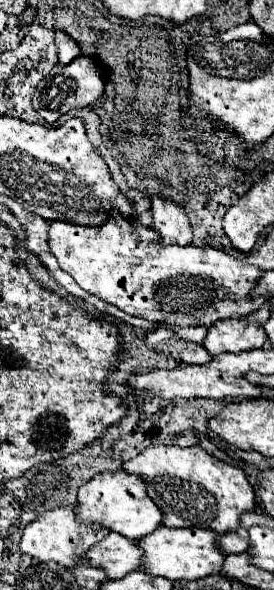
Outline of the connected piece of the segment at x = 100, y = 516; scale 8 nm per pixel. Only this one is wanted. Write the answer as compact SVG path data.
M120 470L120 472L102 472L78 488L76 520L80 524L108 528L136 542L142 536L154 532L162 524L162 512L146 494L146 486L140 480L140 476L134 474L130 476L128 472Z

